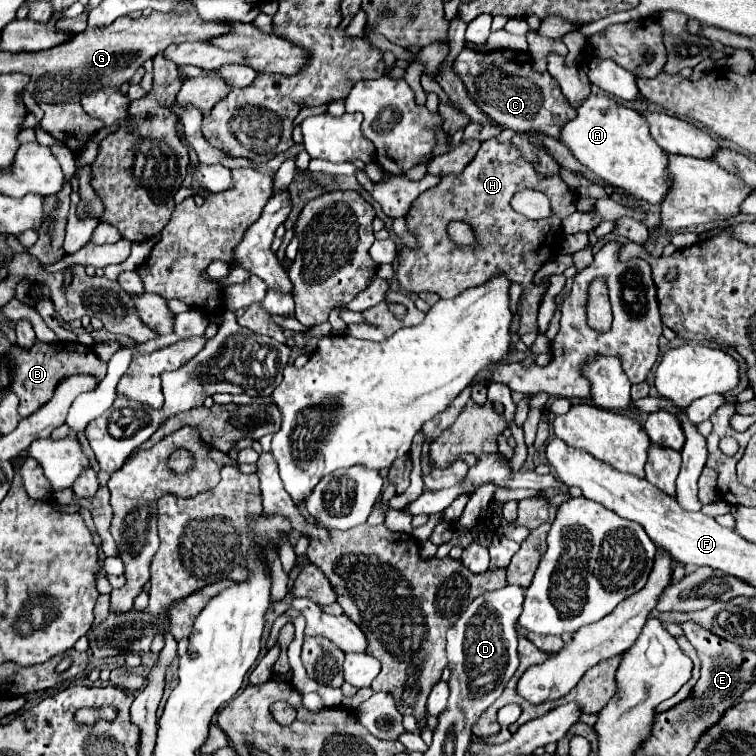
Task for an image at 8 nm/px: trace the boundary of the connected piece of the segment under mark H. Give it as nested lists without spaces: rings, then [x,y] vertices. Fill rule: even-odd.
[[[490,138],[480,146],[476,158],[472,158],[464,172],[460,172],[458,176],[442,176],[438,186],[426,190],[424,194],[420,194],[420,198],[416,198],[406,224],[418,240],[418,248],[402,248],[396,278],[408,292],[418,294],[422,290],[428,290],[436,292],[440,298],[454,298],[468,288],[488,282],[488,278],[504,274],[510,282],[522,284],[518,336],[536,332],[536,314],[546,286],[544,282],[534,284],[534,274],[554,258],[556,230],[560,228],[560,220],[574,212],[576,194],[570,192],[568,184],[560,176],[538,174],[512,142],[498,142],[496,138]],[[524,188],[544,192],[550,198],[554,214],[546,220],[530,220],[514,212],[510,198]],[[454,220],[462,220],[474,230],[474,244],[456,246],[454,242],[450,242],[446,226]]]

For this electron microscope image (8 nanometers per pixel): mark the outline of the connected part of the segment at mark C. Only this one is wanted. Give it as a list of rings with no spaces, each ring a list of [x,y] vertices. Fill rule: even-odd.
[[[466,48],[456,58],[454,72],[464,82],[474,104],[480,106],[490,120],[516,132],[538,130],[560,140],[560,126],[564,126],[568,118],[576,116],[574,108],[568,106],[558,82],[548,72],[536,72],[532,68],[532,58],[526,52],[496,50],[482,54]]]

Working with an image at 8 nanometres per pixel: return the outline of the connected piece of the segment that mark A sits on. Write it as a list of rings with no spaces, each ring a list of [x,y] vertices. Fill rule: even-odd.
[[[590,94],[576,112],[578,116],[562,128],[562,144],[566,144],[584,166],[614,188],[620,188],[648,204],[662,204],[672,190],[668,152],[652,140],[648,122],[642,114],[618,104],[614,98],[594,94]]]

